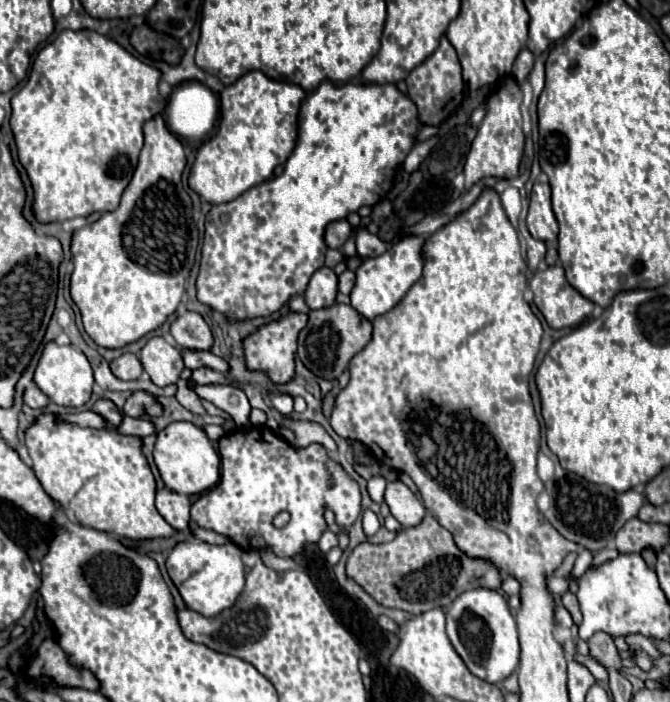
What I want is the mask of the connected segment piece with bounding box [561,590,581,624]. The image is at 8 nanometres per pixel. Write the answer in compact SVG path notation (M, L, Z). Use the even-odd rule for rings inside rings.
M569 590L563 592L563 594L561 594L561 602L563 602L563 606L569 610L573 622L575 622L575 624L581 624L581 610L579 610L579 604L577 604L575 594L571 594Z

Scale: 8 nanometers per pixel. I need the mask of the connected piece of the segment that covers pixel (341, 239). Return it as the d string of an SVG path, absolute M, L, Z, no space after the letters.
M337 220L333 224L329 224L327 232L325 232L325 242L329 248L343 248L345 240L353 234L353 226L347 220Z

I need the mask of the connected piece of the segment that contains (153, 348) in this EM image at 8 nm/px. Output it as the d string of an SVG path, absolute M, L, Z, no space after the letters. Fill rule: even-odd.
M153 336L141 350L141 364L149 378L157 386L169 386L175 384L181 376L183 356L181 350L165 342L161 336Z

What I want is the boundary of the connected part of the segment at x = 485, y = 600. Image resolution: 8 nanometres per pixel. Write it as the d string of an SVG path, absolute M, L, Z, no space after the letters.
M475 588L459 594L447 608L447 636L467 668L485 682L497 684L519 666L517 624L499 590Z

